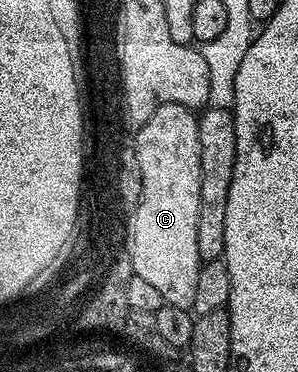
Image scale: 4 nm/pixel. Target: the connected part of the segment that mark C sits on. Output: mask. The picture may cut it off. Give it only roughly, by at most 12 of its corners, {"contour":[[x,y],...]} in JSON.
{"contour":[[165,104],[135,142],[141,276],[191,310],[201,259],[196,111]]}

